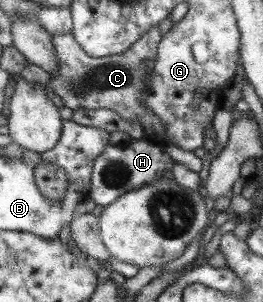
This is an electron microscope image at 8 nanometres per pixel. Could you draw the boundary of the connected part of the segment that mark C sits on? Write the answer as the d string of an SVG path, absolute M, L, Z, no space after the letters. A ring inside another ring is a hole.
M150 27L139 39L119 55L92 59L76 44L70 32L51 35L51 45L56 57L56 67L48 73L50 79L44 85L54 93L68 109L110 109L128 122L138 122L144 128L144 138L150 142L166 143L162 121L144 109L137 93L143 89L145 79L151 75L155 63L157 44L163 37L158 27Z

